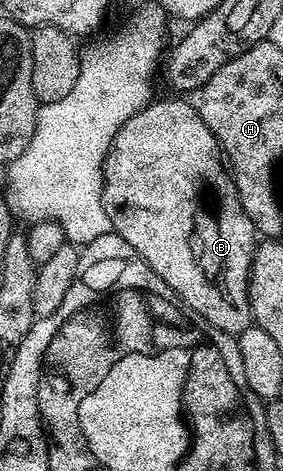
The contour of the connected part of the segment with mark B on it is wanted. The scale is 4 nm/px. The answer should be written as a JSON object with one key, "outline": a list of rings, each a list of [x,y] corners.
{"outline":[[[182,96],[170,97],[174,98],[166,98],[163,102],[151,101],[150,105],[144,107],[139,114],[129,118],[120,128],[120,132],[114,133],[114,145],[109,147],[108,157],[104,163],[104,181],[102,182],[104,212],[108,212],[113,233],[120,235],[128,244],[132,244],[132,248],[136,248],[136,252],[145,260],[148,268],[152,268],[152,272],[156,272],[156,276],[160,276],[160,280],[164,280],[164,284],[168,284],[168,288],[172,288],[172,292],[176,292],[176,296],[180,296],[180,300],[184,300],[184,304],[188,304],[188,308],[192,308],[197,314],[204,316],[226,334],[237,336],[252,322],[250,263],[256,249],[256,241],[254,242],[256,231],[252,220],[248,220],[248,212],[244,212],[244,208],[240,204],[238,193],[234,187],[234,179],[230,177],[227,167],[224,165],[224,155],[218,148],[218,142],[212,136],[208,124],[204,124],[204,120],[198,114],[197,105],[190,103],[189,106],[182,99],[185,97]]]}

